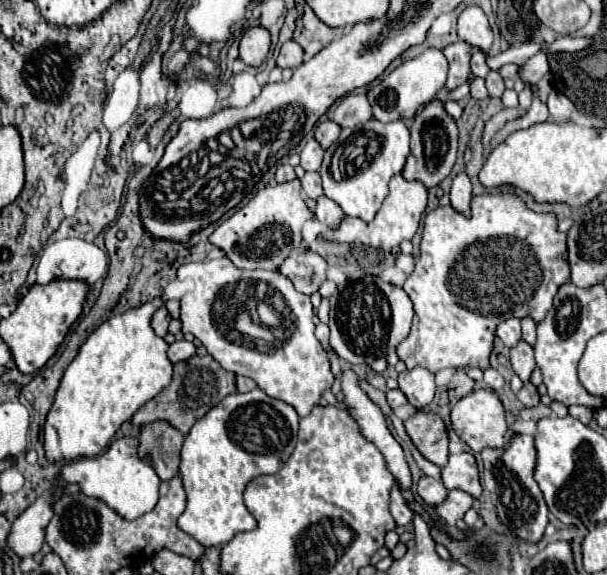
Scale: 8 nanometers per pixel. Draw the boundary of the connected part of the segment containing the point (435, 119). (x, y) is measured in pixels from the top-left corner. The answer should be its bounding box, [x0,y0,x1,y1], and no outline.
[403,99,457,189]

